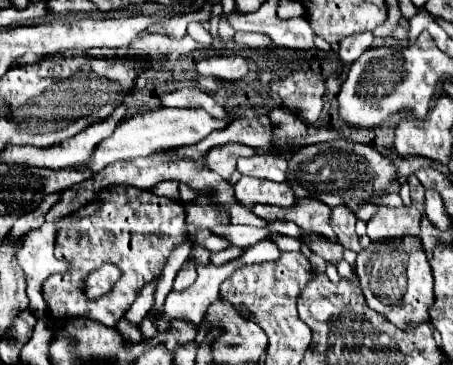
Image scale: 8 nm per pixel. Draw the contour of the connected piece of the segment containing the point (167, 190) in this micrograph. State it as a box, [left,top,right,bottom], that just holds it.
[150,180,177,199]

